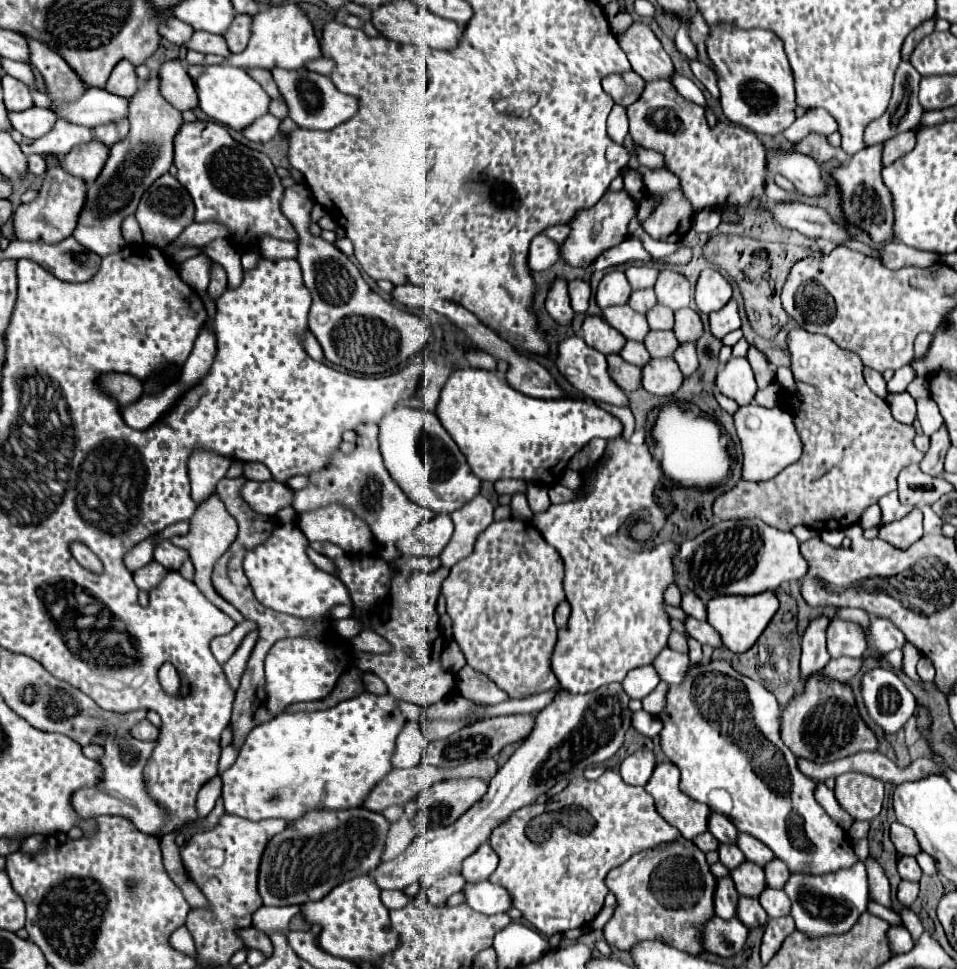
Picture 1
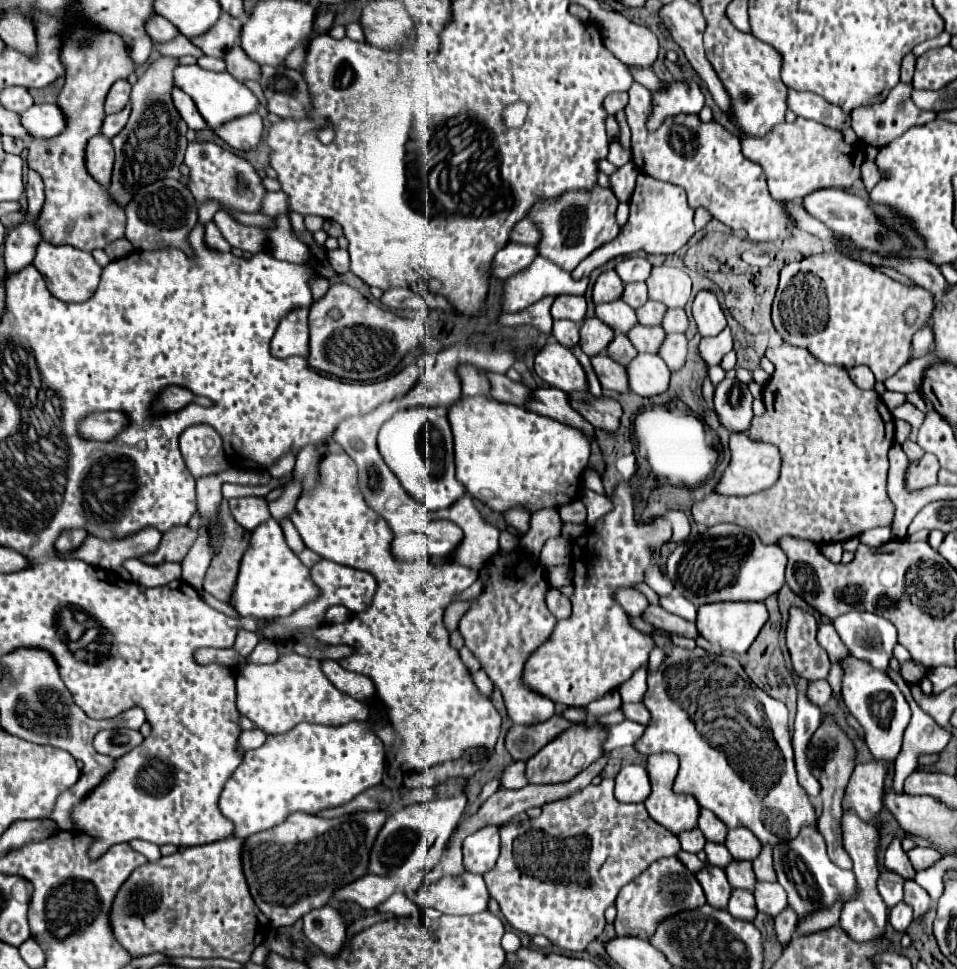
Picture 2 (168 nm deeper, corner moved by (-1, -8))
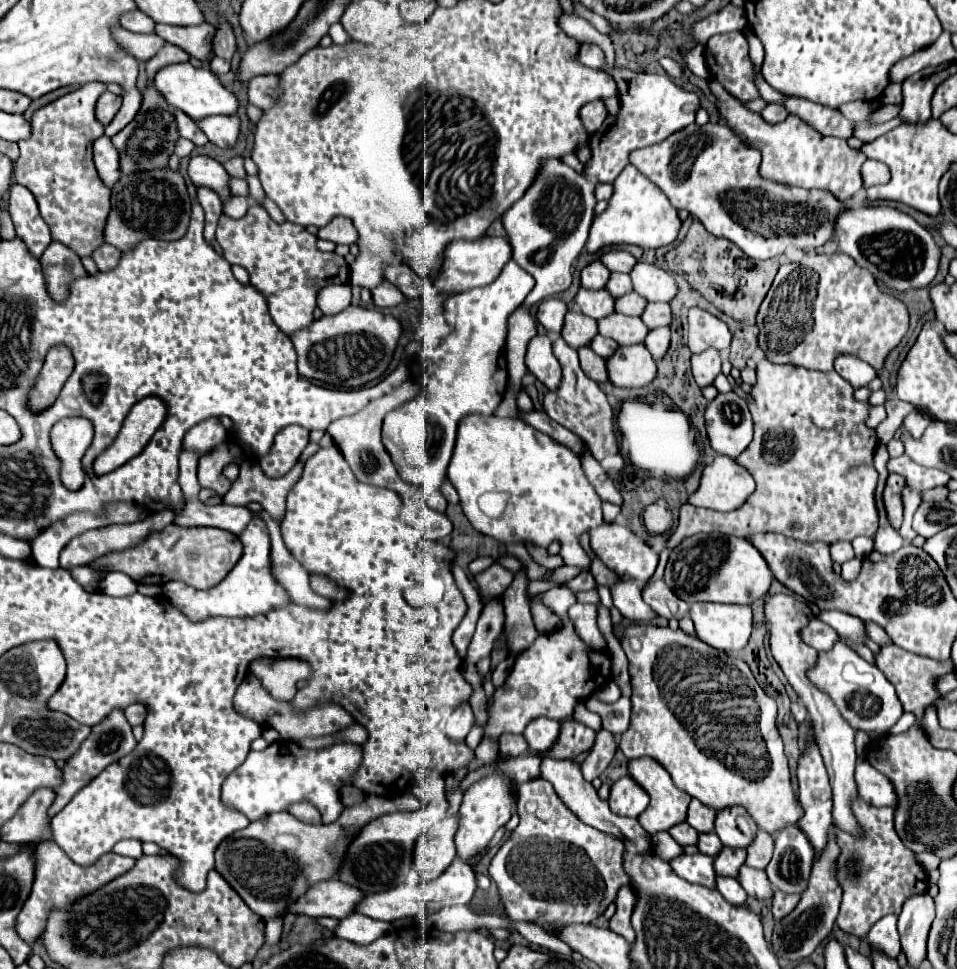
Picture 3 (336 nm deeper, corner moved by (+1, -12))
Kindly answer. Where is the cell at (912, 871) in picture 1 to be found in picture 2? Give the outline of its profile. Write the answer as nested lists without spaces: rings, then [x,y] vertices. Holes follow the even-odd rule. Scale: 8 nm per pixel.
[[[906,881],[904,883],[904,903],[912,907],[914,919],[922,919],[932,907],[930,895],[916,881]]]

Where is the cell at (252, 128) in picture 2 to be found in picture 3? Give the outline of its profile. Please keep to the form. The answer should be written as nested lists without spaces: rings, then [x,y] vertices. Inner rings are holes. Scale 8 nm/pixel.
[[[214,115],[198,121],[198,127],[206,137],[220,149],[234,147],[240,137],[240,119],[238,115]]]

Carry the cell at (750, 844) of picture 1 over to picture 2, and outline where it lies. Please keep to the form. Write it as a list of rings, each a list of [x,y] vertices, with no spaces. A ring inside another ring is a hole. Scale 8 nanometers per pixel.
[[[730,827],[728,829],[728,835],[726,835],[726,841],[724,841],[726,849],[730,851],[730,855],[734,859],[746,859],[746,861],[752,861],[760,849],[762,849],[762,843],[758,841],[758,837],[746,829],[746,827]]]

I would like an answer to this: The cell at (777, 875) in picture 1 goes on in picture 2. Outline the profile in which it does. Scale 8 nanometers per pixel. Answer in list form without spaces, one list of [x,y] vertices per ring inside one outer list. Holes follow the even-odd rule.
[[[770,845],[762,847],[762,853],[752,861],[752,867],[754,867],[756,879],[760,879],[760,881],[776,881],[774,867],[772,867],[772,847]]]

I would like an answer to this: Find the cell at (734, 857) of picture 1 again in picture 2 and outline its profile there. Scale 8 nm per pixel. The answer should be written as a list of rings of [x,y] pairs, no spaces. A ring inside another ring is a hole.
[[[706,843],[706,847],[704,847],[704,853],[706,853],[706,857],[708,857],[708,863],[712,863],[712,865],[718,865],[718,867],[726,867],[728,863],[730,863],[730,851],[724,847],[724,845],[720,845],[720,843]]]

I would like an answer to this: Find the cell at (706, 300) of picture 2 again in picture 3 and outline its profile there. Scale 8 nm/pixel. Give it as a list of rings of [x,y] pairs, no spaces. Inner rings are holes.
[[[692,307],[688,311],[688,347],[692,353],[702,353],[710,347],[724,351],[730,345],[730,331],[726,323],[720,323],[712,313]]]

